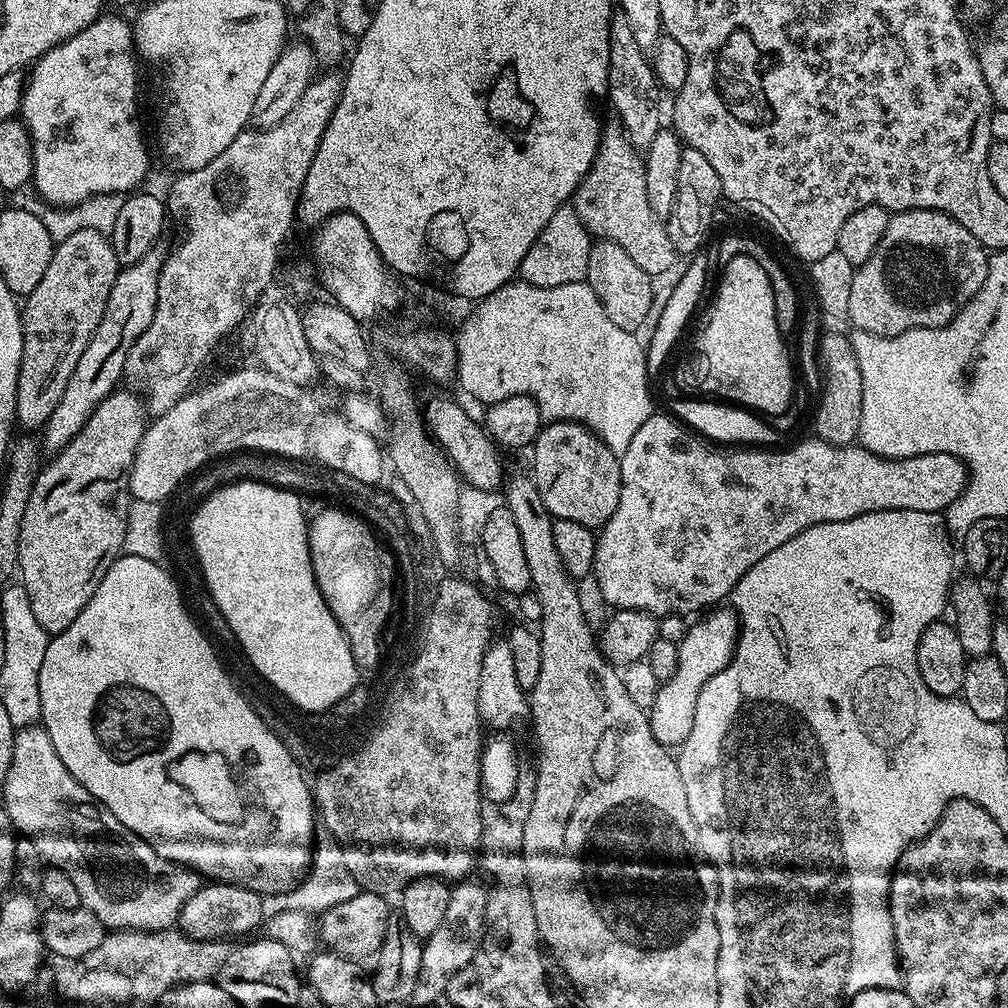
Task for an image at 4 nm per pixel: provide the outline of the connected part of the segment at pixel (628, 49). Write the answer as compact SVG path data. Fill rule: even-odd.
M613 11L610 22L610 66L608 67L607 103L612 103L618 121L628 140L637 150L647 150L650 142L654 142L654 134L662 131L660 124L660 92L661 85L656 79L656 71L652 69L649 57L634 42L634 34L630 30L630 22L626 22L626 14Z

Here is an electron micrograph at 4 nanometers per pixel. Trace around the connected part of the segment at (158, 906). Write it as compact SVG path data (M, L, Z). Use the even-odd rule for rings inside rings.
M29 726L17 731L14 758L10 762L2 792L2 807L8 811L13 829L38 846L38 854L42 854L45 865L63 870L73 880L82 907L90 910L90 914L94 914L105 929L161 932L163 928L173 927L179 921L182 906L186 906L186 898L202 886L199 872L162 858L162 854L138 838L138 834L126 830L126 826L122 826L122 822L118 822L106 806L99 804L81 786L78 778L62 766L62 758L58 758L54 742L50 742L50 734L43 726Z

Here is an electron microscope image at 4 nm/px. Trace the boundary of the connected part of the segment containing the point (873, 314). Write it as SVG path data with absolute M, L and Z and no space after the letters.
M945 212L895 213L878 250L853 274L848 316L851 327L875 336L897 336L915 328L945 328L986 282L988 257L978 238Z

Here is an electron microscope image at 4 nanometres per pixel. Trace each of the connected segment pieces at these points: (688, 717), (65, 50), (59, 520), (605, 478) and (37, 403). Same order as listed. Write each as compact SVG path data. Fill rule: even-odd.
M713 607L700 618L696 625L693 623L689 627L685 637L677 644L678 666L670 679L661 683L648 712L654 738L658 738L658 742L669 750L690 738L690 729L694 726L694 709L698 706L698 694L702 694L702 686L706 686L714 674L721 672L732 661L736 654L736 641L740 639L740 617L731 607Z
M101 15L86 30L54 46L31 65L18 116L32 139L34 192L45 205L71 208L92 196L128 194L139 189L148 176L148 148L140 129L141 65L132 43L132 29L133 25L120 16Z
M117 390L110 393L97 406L94 414L90 414L86 426L82 426L82 430L78 430L76 437L61 452L55 453L51 457L52 461L49 464L47 461L41 467L40 473L36 475L36 481L30 494L30 502L26 502L26 514L22 518L22 530L18 534L18 580L19 583L24 585L26 594L30 598L30 608L34 610L34 618L38 618L38 622L50 634L66 630L66 626L70 626L70 622L74 622L74 618L78 618L78 614L82 614L86 602L90 602L90 598L94 598L94 590L98 590L98 582L102 582L102 578L106 578L106 570L110 570L112 563L124 552L126 522L128 521L128 506L130 503L128 473L132 470L136 451L142 442L146 429L146 419L144 420L144 416L146 417L146 404L141 397L140 400L132 392Z
M569 420L545 423L531 448L530 472L549 514L558 520L582 522L582 526L593 530L603 528L618 510L622 490L619 455L611 452L589 428Z
M74 230L70 238L59 241L53 247L50 266L46 266L42 282L38 282L38 286L34 286L34 290L30 290L30 294L22 300L20 321L24 331L24 345L16 391L16 424L19 427L24 427L24 430L43 429L50 414L54 414L54 406L58 406L58 401L62 399L66 384L70 382L74 368L82 358L82 352L86 346L90 346L90 340L94 338L94 332L106 314L106 302L121 267L111 239L98 230Z

